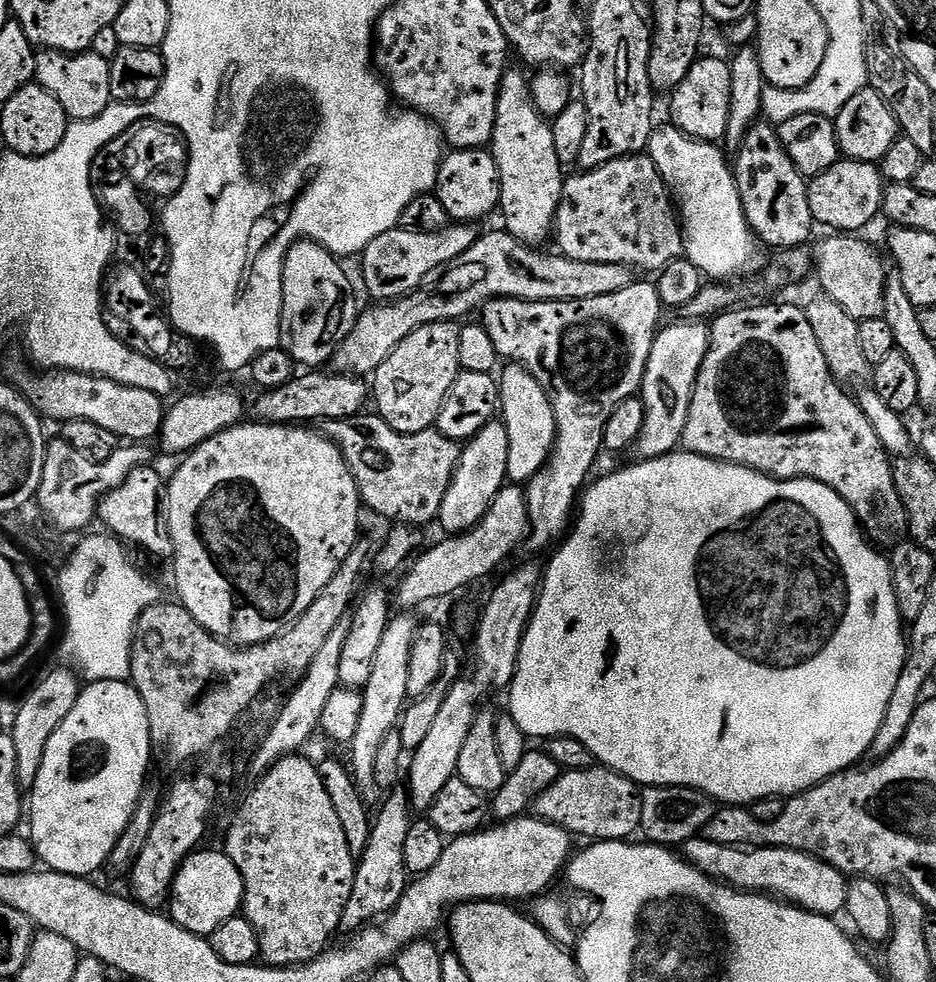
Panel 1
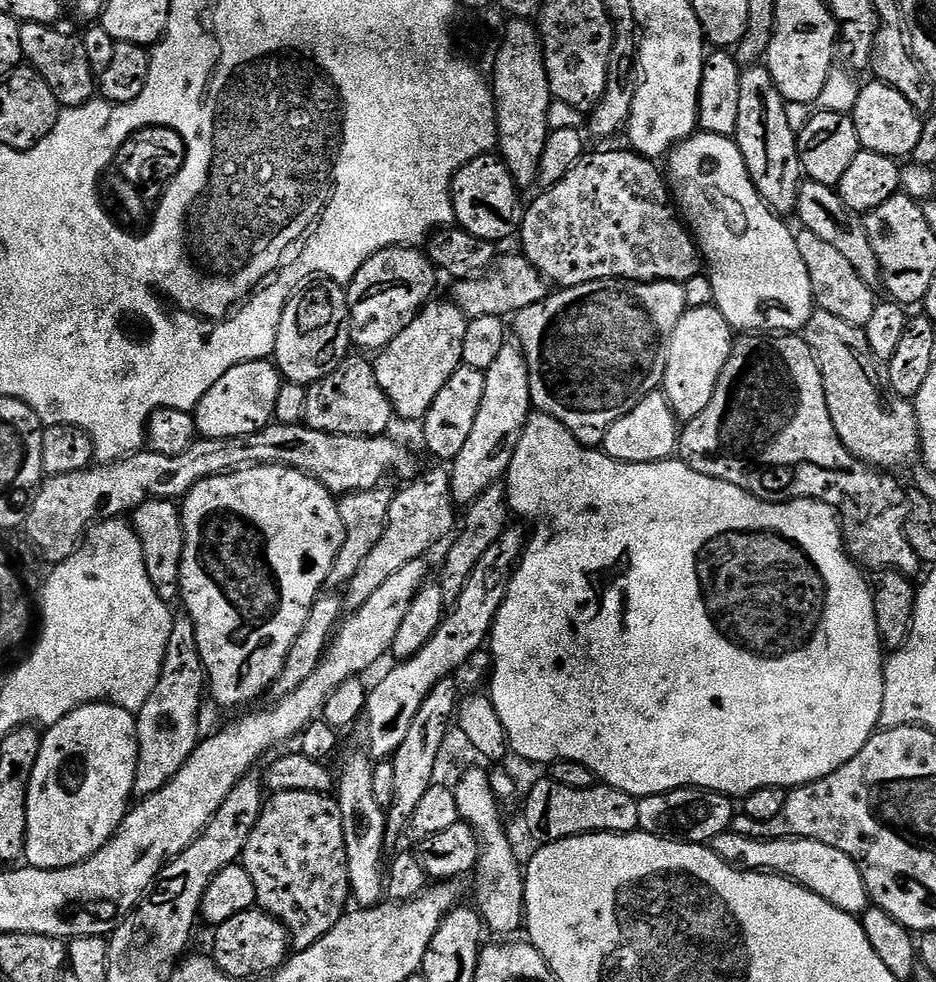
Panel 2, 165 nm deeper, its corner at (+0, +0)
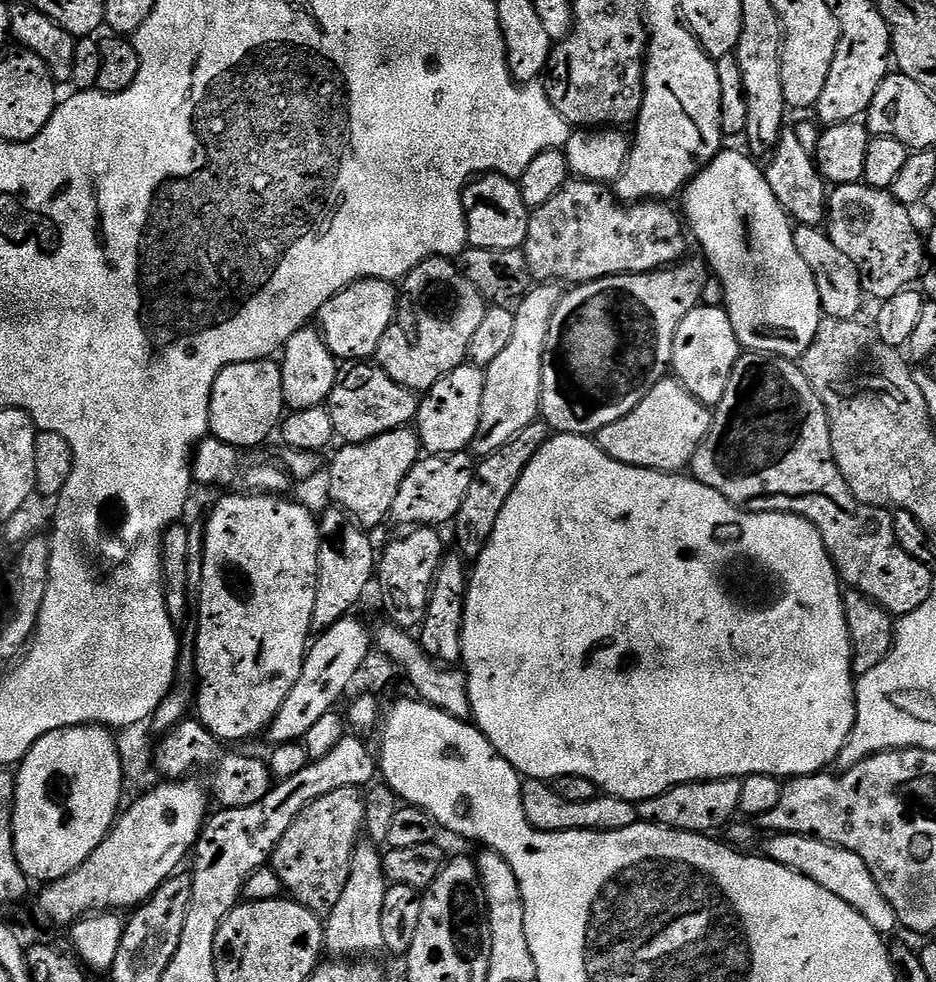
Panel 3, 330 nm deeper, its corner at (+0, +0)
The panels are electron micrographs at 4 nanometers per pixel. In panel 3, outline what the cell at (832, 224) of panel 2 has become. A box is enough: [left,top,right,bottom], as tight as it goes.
[765,128,830,227]

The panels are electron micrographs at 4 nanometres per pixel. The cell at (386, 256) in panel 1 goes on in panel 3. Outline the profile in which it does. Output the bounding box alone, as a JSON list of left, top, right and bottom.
[318,280,398,362]

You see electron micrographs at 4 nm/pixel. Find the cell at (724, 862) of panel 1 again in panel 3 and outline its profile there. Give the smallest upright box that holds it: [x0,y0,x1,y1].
[762,834,897,938]

